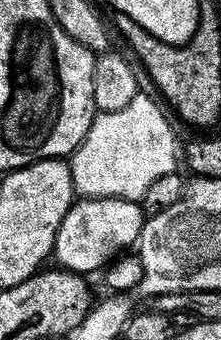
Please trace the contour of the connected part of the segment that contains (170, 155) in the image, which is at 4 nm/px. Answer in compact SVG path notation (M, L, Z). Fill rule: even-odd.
M139 93L131 97L131 105L115 109L115 113L94 114L91 129L87 129L83 141L68 160L73 190L78 196L137 201L153 181L175 171L179 143L177 147L173 127L161 112L162 104L150 95Z

